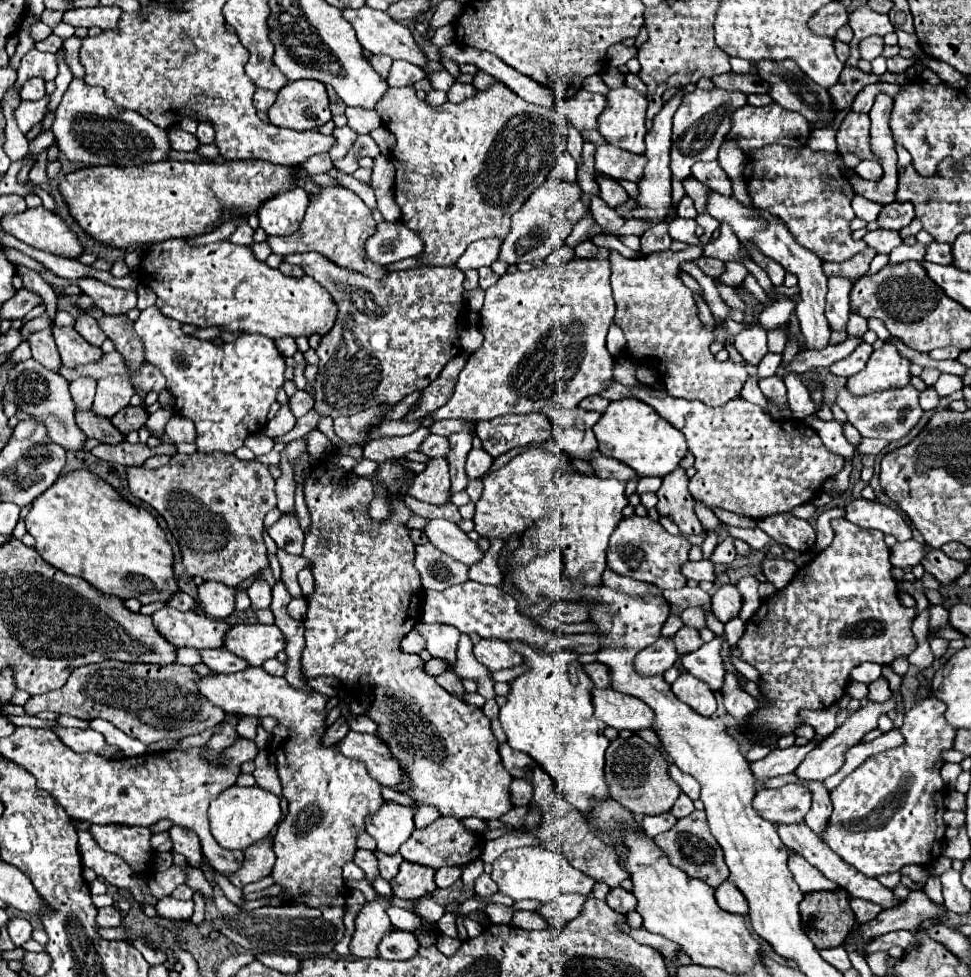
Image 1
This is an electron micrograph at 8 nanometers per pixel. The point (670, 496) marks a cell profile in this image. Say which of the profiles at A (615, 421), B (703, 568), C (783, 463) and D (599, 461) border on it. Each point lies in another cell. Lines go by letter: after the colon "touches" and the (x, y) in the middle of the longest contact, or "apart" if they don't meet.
A: touches (670, 472)
B: apart
C: touches (690, 492)
D: apart

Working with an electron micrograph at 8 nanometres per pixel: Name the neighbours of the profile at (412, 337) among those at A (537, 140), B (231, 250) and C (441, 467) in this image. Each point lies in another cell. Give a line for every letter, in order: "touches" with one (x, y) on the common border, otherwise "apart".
A: touches (437, 266)
B: touches (330, 296)
C: apart

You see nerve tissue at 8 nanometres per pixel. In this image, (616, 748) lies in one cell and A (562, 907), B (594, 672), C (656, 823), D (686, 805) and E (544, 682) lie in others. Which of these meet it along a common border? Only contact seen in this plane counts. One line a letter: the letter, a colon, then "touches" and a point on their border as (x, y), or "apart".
A: apart
B: apart
C: touches (654, 814)
D: touches (674, 802)
E: touches (603, 770)

